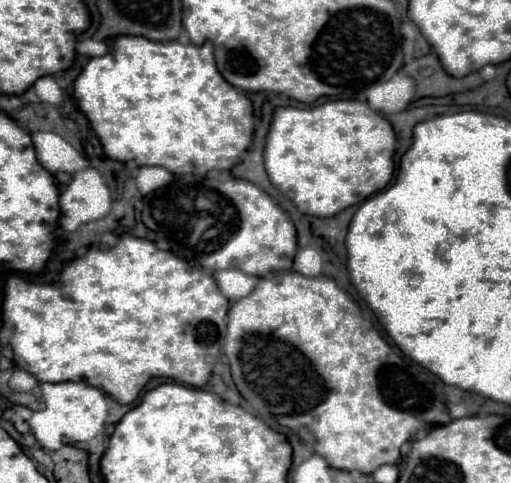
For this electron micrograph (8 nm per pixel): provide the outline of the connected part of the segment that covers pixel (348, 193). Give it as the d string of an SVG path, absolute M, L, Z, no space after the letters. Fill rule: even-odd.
M336 99L311 109L279 107L265 145L271 183L305 215L333 217L389 185L395 171L395 131L366 102Z

